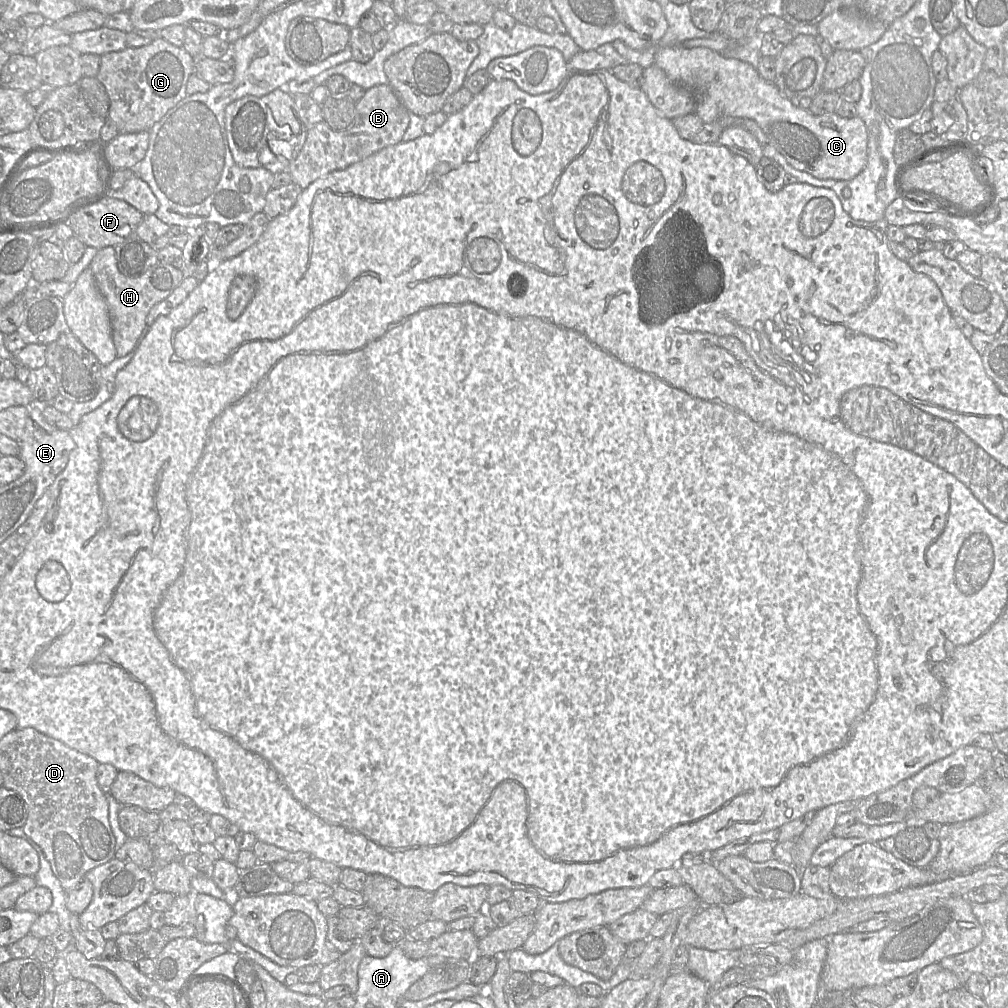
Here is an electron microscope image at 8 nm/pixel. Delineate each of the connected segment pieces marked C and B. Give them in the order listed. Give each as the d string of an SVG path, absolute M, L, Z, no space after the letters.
M682 45L658 48L654 65L661 68L675 84L691 90L696 96L697 115L703 123L711 123L720 117L737 117L753 120L775 147L797 170L807 172L818 179L850 180L856 177L867 164L868 131L859 117L843 118L836 113L813 115L808 110L792 105L774 83L767 82L751 64L726 57L707 47L686 48Z
M389 84L367 89L355 106L354 122L347 129L334 130L325 121L321 121L307 130L301 151L287 169L292 176L292 182L305 189L322 176L345 169L385 147L402 142L410 123L410 112Z

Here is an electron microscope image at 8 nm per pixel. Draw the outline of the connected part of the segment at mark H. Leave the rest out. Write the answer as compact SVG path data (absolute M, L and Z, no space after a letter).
M112 246L98 250L89 268L107 303L117 357L126 356L136 348L137 340L139 339L140 343L147 331L146 318L152 307L168 297L186 276L185 270L161 261L151 266L141 276L127 276L118 269L115 248Z

